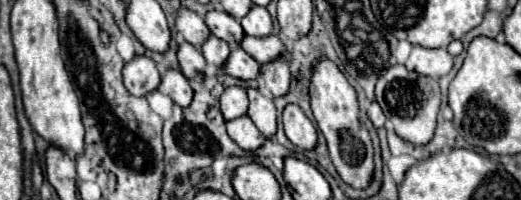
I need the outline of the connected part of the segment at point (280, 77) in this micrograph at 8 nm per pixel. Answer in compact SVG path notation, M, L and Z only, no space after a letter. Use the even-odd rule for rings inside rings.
M278 59L274 61L274 65L264 65L262 67L262 79L266 81L266 87L270 89L270 93L274 97L282 97L288 93L290 89L290 71L288 71L288 63Z

